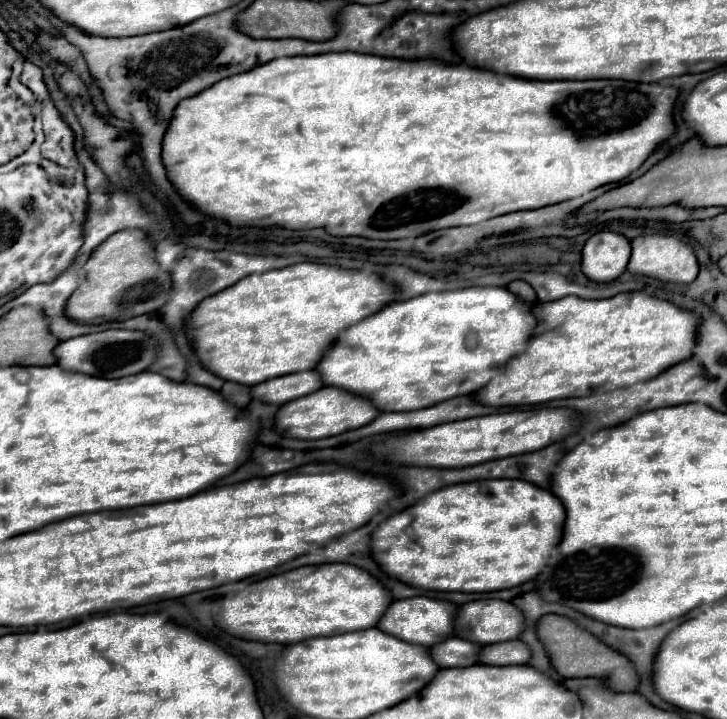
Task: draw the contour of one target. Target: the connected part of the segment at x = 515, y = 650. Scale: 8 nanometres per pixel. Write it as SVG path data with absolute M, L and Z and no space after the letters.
M503 641L493 645L483 645L477 663L481 665L525 665L531 653L521 641Z

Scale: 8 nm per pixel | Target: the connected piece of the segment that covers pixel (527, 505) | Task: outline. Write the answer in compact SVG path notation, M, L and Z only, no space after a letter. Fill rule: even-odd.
M511 479L467 481L441 487L415 501L411 507L387 517L371 533L369 553L389 577L395 577L405 585L425 591L487 593L533 579L561 541L563 523L565 509L547 489Z

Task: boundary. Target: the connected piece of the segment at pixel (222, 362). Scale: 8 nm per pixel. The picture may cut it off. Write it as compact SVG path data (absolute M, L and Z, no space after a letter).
M297 263L285 269L253 273L229 291L205 297L189 313L185 329L199 363L213 375L257 385L277 375L315 369L339 331L393 303L389 287L365 271L349 271L321 263Z

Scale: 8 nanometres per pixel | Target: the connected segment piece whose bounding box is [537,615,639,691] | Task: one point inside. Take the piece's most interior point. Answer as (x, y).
(574, 653)

